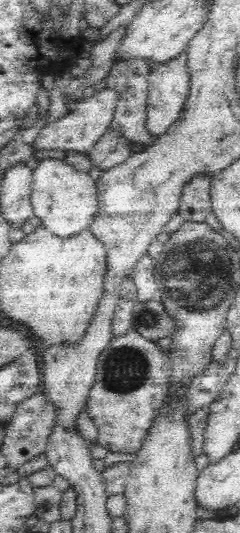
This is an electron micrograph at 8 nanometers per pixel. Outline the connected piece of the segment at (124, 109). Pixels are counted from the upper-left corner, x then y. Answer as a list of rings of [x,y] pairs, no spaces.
[[[128,59],[124,63],[112,64],[112,69],[110,69],[103,82],[103,85],[108,86],[108,88],[118,90],[118,96],[120,96],[118,103],[116,103],[116,113],[114,113],[110,128],[120,130],[126,138],[136,143],[143,143],[146,146],[156,140],[149,137],[145,130],[145,103],[147,102],[149,75],[150,64],[148,62],[143,61],[143,59]]]

